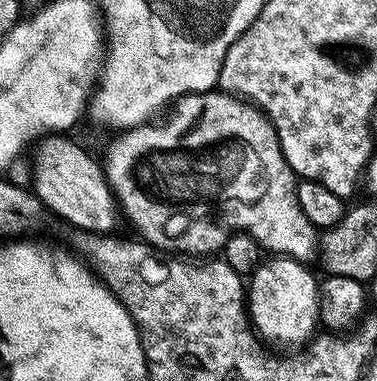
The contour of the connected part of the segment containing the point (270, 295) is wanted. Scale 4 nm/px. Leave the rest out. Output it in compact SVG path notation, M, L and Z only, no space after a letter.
M276 255L259 264L245 288L245 307L254 331L275 344L303 344L316 335L319 322L320 281L308 265L289 256Z

